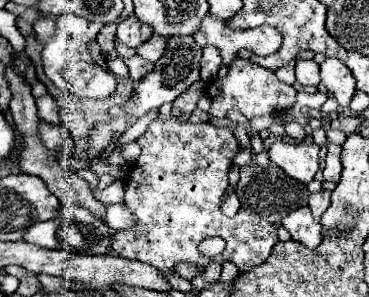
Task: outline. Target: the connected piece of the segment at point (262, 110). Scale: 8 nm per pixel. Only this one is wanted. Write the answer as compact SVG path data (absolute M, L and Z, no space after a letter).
M242 58L232 62L232 66L228 68L228 74L224 78L216 78L216 80L208 82L206 92L212 100L210 116L214 116L214 118L224 118L228 110L236 108L250 120L254 116L284 112L284 110L292 108L296 102L294 86L280 82L272 70L258 68L258 64L252 64L250 60L242 60Z

